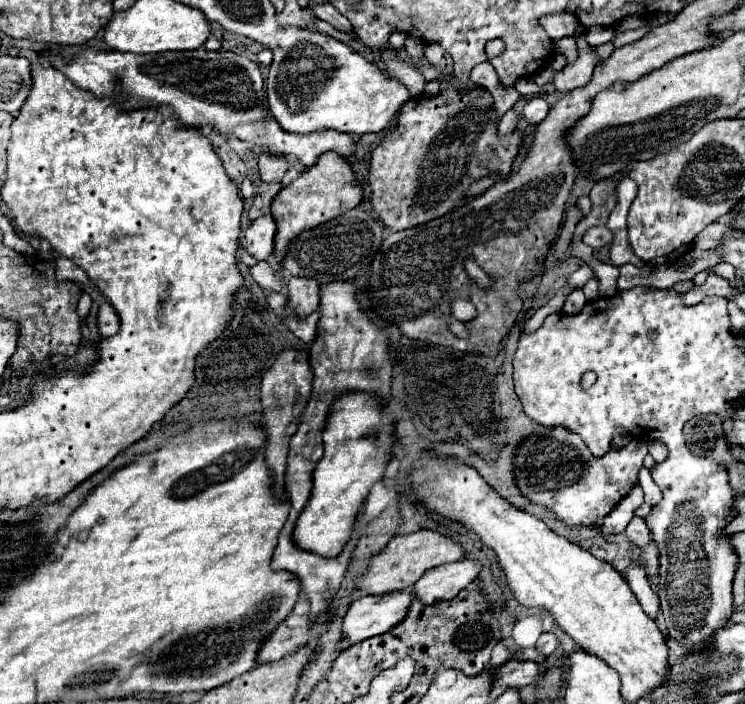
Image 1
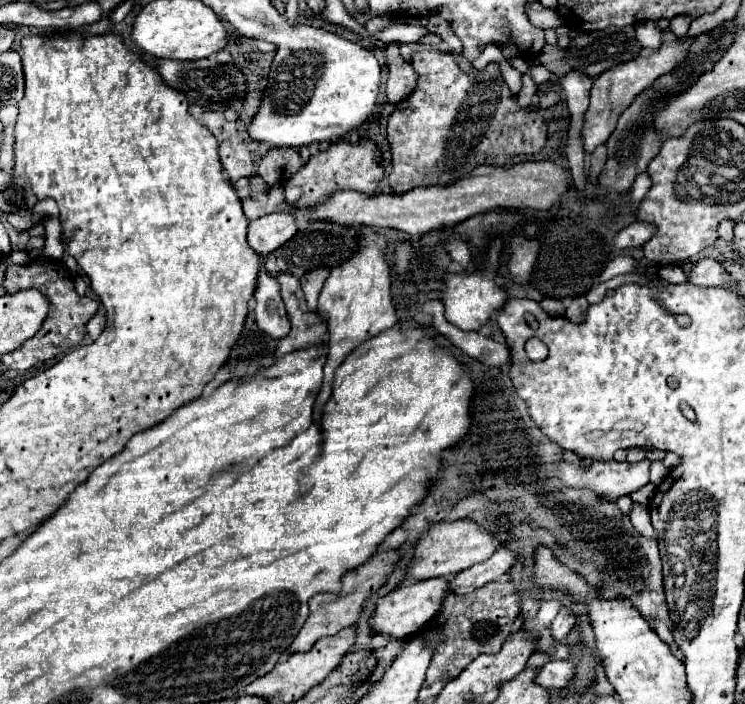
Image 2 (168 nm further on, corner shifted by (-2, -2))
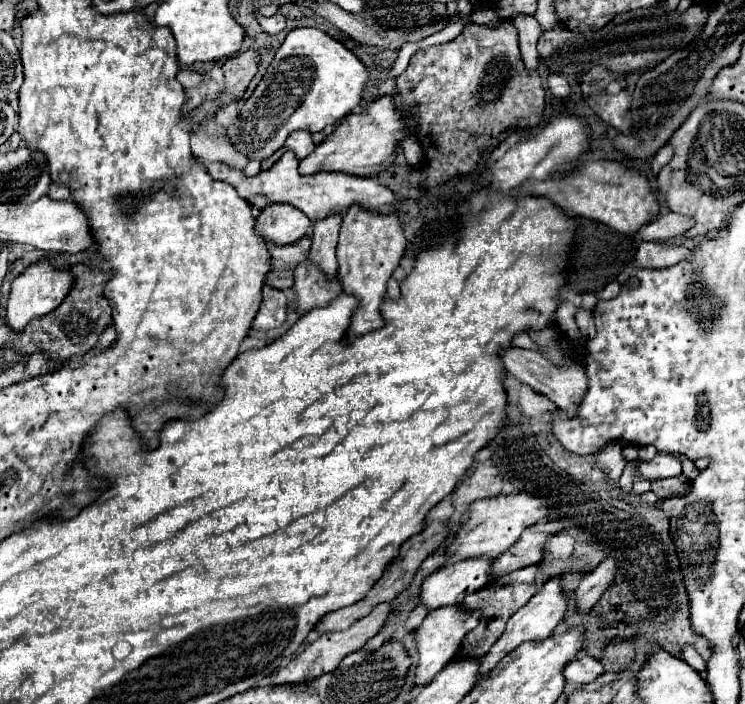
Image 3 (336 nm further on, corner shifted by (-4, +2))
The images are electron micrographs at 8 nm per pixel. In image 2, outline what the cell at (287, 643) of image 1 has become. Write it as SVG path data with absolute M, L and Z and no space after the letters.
M388 549L388 551L382 551L378 555L374 555L366 565L360 565L358 569L350 571L348 575L344 575L342 579L342 591L338 595L316 595L310 599L310 615L304 623L304 627L300 629L300 633L296 635L294 643L292 643L292 651L310 651L312 645L322 639L322 637L330 637L330 635L336 635L338 631L342 631L344 627L348 625L354 625L362 613L362 607L366 603L366 599L378 591L386 581L388 577L392 575L396 563L400 561L400 555L398 555L398 549Z

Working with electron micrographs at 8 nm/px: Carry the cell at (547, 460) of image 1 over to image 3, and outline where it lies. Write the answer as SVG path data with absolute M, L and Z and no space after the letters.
M656 455L648 463L638 463L638 471L644 479L662 479L662 477L678 477L682 475L682 465L678 459L670 455Z

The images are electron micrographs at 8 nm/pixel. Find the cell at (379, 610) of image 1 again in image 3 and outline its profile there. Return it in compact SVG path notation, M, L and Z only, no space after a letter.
M476 557L460 559L440 567L422 581L420 605L424 605L430 611L458 605L464 599L464 595L478 591L490 581L490 563L492 559L488 557Z

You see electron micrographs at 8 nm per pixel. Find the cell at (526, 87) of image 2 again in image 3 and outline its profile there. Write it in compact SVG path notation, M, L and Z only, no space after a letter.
M518 14L516 17L512 17L512 23L518 31L519 49L522 53L524 67L528 71L534 71L538 67L536 41L542 35L542 29L540 29L540 25L536 23L536 19L532 15Z

